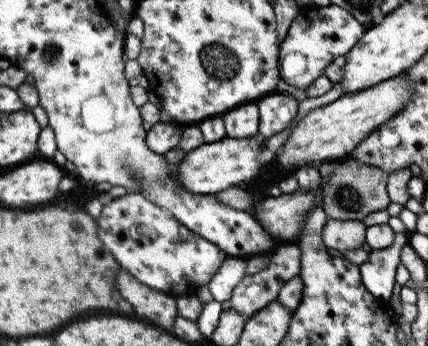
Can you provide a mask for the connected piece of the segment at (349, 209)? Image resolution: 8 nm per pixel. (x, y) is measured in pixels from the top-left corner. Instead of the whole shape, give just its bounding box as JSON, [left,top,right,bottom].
[322,160,392,221]

